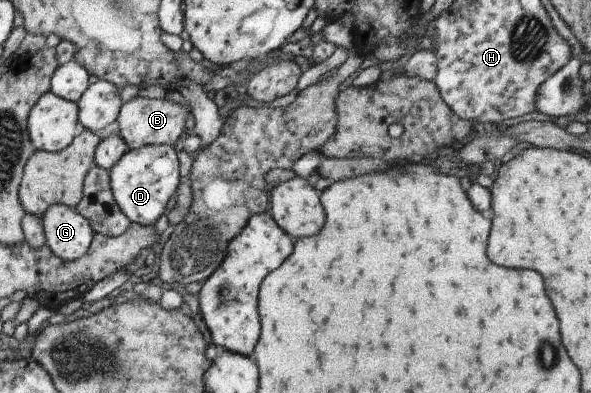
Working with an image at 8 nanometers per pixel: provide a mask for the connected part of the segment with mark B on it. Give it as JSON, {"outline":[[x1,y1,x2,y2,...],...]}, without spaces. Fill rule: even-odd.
{"outline":[[135,95,127,102,120,105,116,125,120,131,123,143,128,145,128,150,138,149,144,145,170,145,173,146,178,137,181,137,185,128,185,120,191,114,191,108,163,99,150,99]]}

